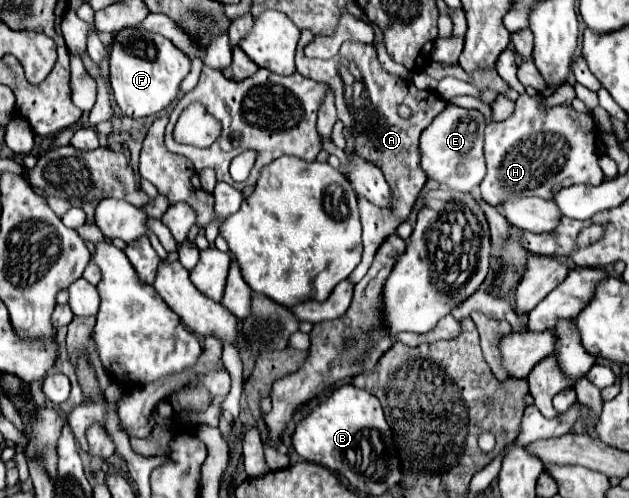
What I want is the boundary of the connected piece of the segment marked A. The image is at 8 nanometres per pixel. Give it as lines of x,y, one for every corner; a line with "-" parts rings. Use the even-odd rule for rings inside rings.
304,29
298,43
298,51
296,51
298,73
300,75
312,73
316,81
328,83
332,87
338,119
344,123
344,127
352,129
352,133
358,133
356,153
362,155
366,161
372,161
374,165
378,165
392,189
392,209
380,209
357,196
362,229
364,229
364,235
362,235
364,255
362,255
360,265
352,271
350,281
358,283
370,269
374,253
384,243
384,239
390,237
396,231
396,227
410,215
412,205
416,203
428,179
424,177
424,169
420,169
418,139
420,139
420,133
432,123
432,119
444,109
444,101
434,91
416,89
412,81
386,73
376,57
374,47
370,45
346,41
336,57
324,61
324,59
310,59
304,55
304,47
312,41
314,41
314,35
-
398,105
408,105
412,109
412,117
400,119

